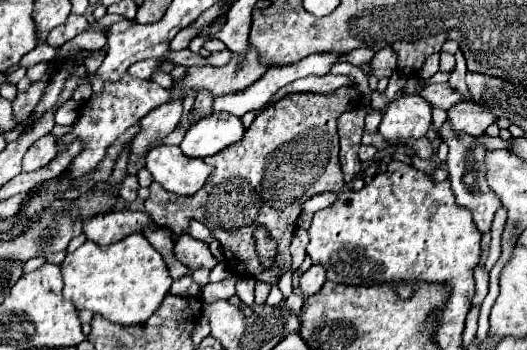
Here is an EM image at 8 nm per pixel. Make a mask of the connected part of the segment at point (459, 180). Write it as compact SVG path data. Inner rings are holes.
M448 120L442 124L440 128L440 138L448 144L448 158L446 158L446 166L448 166L448 174L450 174L450 182L452 182L452 192L456 196L456 204L464 206L468 210L472 210L474 216L474 224L478 226L480 232L488 232L494 212L500 208L500 200L496 198L496 194L492 194L492 190L488 190L488 182L486 182L486 146L480 144L474 136L470 134L454 134L452 126L448 126Z

